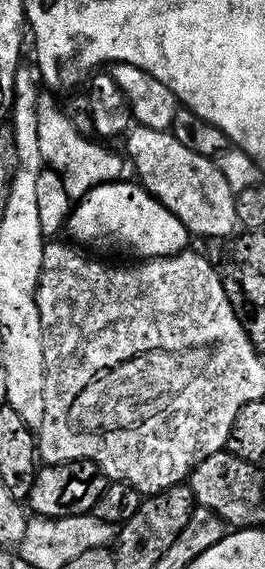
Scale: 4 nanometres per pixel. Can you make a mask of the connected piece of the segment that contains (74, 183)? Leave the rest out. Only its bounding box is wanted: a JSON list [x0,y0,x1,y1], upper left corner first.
[38,92,125,202]

